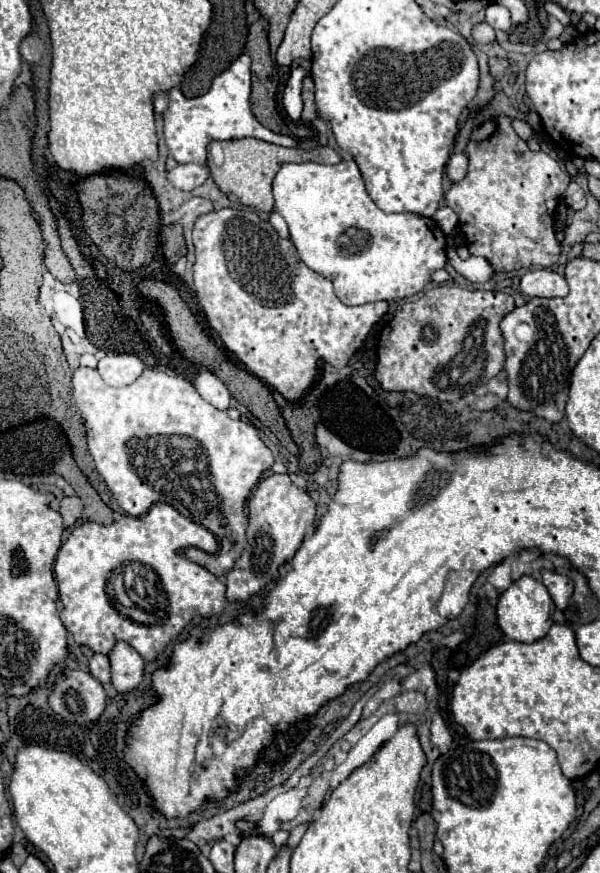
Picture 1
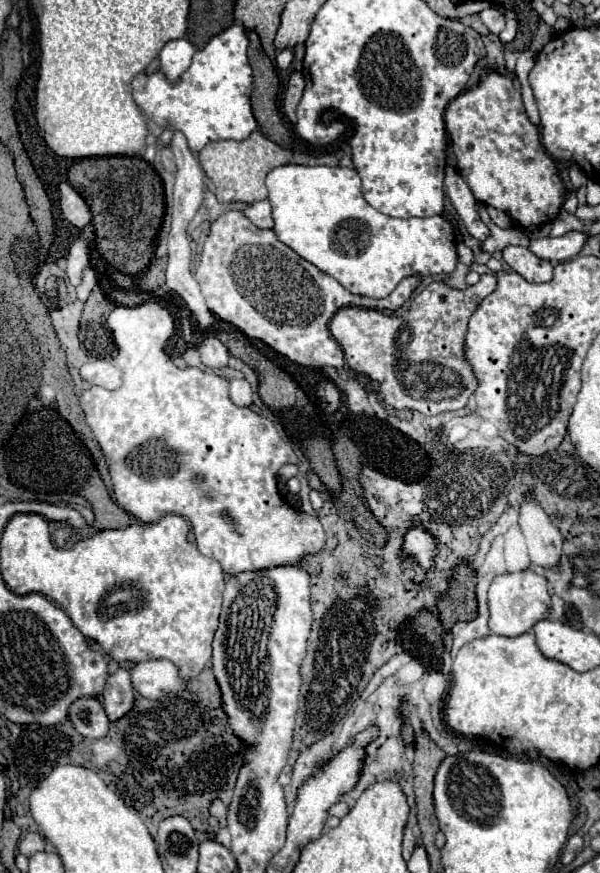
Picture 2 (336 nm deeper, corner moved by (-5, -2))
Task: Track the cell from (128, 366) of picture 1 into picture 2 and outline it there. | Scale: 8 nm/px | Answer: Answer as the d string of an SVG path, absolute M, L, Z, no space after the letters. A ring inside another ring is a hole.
M95 359L81 367L81 377L91 385L101 385L105 389L119 389L121 387L121 371L105 359Z

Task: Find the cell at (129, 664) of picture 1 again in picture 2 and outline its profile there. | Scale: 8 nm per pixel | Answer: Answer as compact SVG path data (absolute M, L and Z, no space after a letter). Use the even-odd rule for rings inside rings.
M165 659L139 661L131 669L133 689L145 699L159 699L169 693L183 691L187 681L177 675L177 667Z

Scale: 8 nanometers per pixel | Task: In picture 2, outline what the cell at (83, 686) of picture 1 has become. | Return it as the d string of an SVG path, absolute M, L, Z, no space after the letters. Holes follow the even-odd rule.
M79 697L75 703L71 703L69 721L87 739L105 737L111 723L97 697Z

